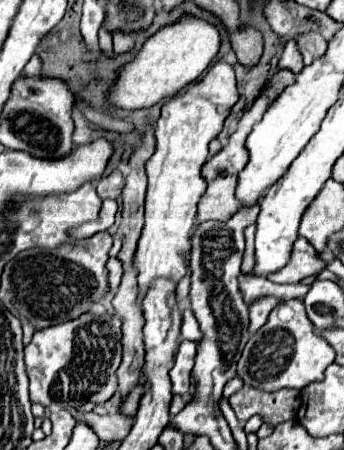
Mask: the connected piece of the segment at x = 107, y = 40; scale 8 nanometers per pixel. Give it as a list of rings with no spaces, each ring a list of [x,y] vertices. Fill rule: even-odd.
[[[102,25],[99,30],[99,47],[107,57],[113,56],[113,36]]]

